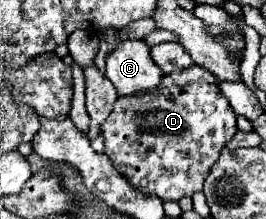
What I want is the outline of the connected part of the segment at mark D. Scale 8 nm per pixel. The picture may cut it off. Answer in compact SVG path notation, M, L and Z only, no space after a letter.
M190 66L178 74L164 76L154 92L118 98L114 112L102 126L102 136L106 156L138 192L158 196L164 202L178 202L184 196L202 192L212 164L218 160L220 150L232 140L236 130L236 116L230 110L228 100L218 90L218 78L200 66Z

